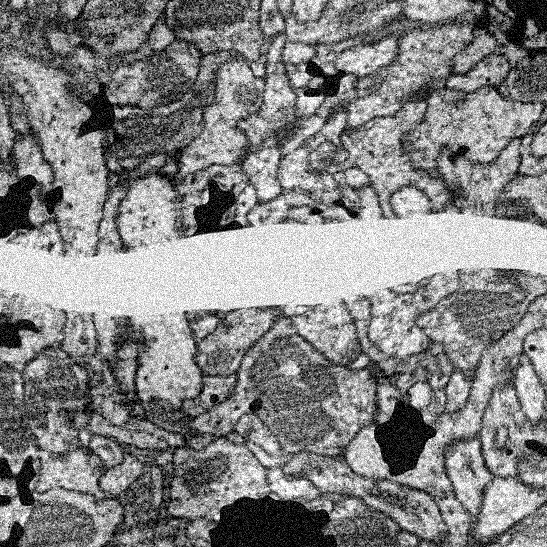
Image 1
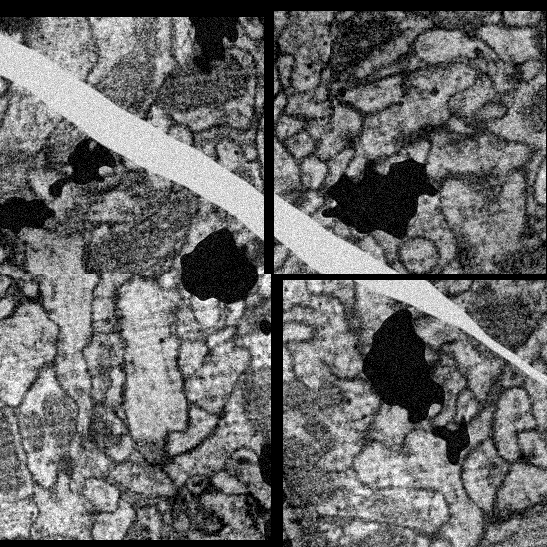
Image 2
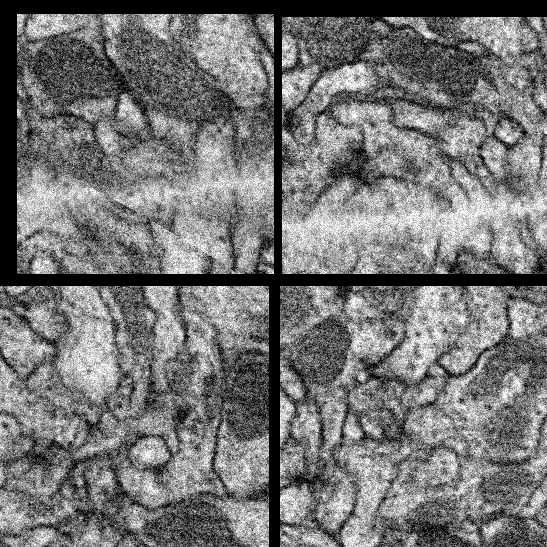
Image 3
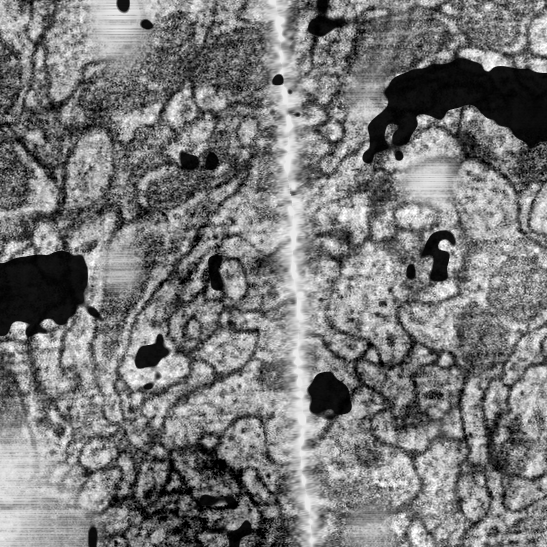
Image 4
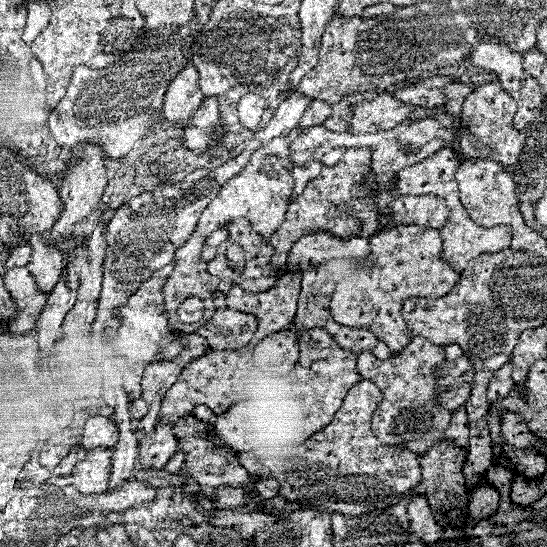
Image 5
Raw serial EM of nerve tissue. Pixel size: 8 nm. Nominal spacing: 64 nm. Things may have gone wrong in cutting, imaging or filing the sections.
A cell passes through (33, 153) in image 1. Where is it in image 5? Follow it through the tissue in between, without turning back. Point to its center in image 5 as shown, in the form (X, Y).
(47, 262)

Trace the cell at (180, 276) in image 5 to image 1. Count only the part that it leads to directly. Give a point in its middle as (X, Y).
(207, 325)

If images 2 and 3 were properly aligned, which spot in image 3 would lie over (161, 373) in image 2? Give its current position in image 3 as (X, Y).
(74, 337)

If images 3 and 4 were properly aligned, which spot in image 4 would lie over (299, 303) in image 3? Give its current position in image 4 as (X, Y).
(506, 290)

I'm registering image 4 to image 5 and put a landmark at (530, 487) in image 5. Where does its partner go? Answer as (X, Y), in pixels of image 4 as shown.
(525, 491)

